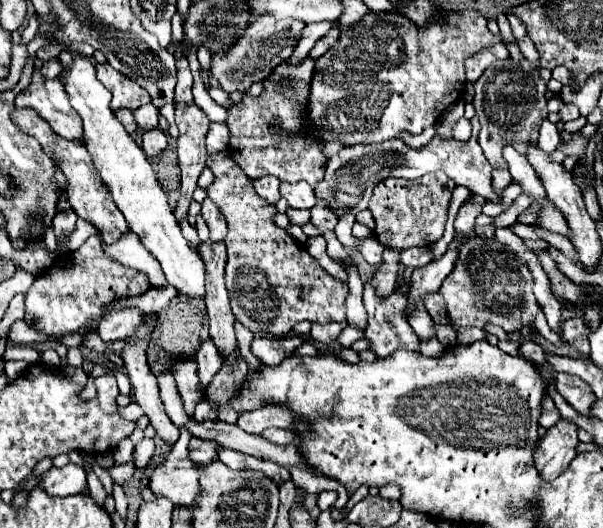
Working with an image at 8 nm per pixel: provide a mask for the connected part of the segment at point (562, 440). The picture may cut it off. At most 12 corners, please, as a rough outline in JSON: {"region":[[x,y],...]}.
{"region":[[560,419],[538,443],[536,469],[558,477],[576,457],[578,425]]}

